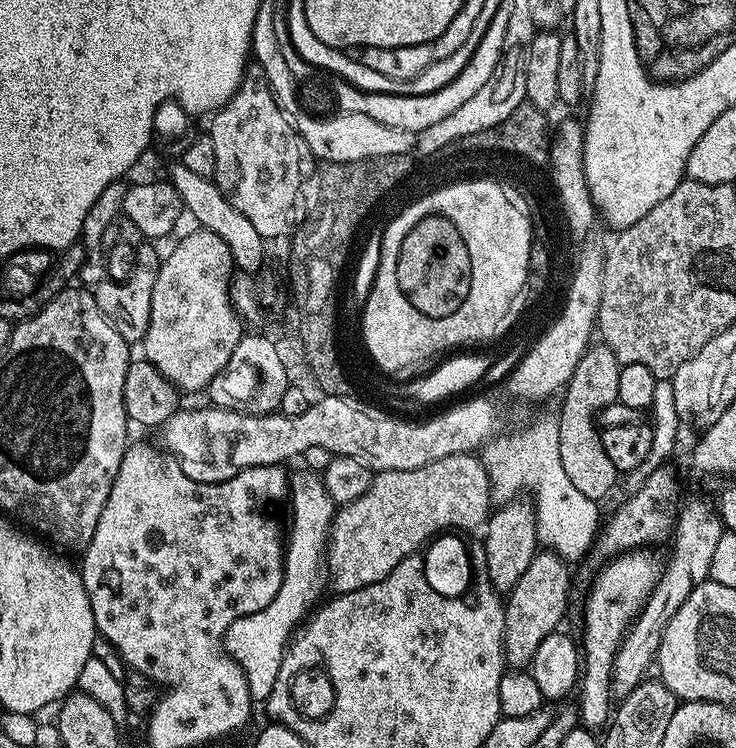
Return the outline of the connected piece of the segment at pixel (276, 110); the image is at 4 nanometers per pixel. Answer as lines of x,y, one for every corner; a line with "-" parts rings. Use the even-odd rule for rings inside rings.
249,63
246,69
244,81
240,83
240,89
230,98
230,102
226,102
211,117
212,129
210,135
214,142
214,166
216,167
216,175
214,177
218,190
222,190
222,194
226,194
226,202
230,202
230,206
234,206
234,210
239,210
242,214
246,214
246,218
250,218
250,222
254,226
254,230
258,230
258,234
264,236
265,241
270,241
276,235
289,235
292,224
292,211
296,208
296,195
300,192
300,175
304,172
304,156
306,157
306,149
304,140
298,133
291,122
291,119
280,109
278,102
274,98
272,89
268,87
268,79
259,64

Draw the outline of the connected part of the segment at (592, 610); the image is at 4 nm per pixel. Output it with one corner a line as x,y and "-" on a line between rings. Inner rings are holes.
651,547
634,548
613,556
592,580
592,589
584,600
584,644
582,640
582,667
578,681
580,708
578,720
589,732
607,729
613,715
614,704
609,688
612,681
614,658
628,628
644,610
644,603
656,588
662,575
662,556

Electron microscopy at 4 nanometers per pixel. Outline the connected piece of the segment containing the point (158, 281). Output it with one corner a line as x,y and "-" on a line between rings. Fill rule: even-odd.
200,228
184,236
172,248
172,253
163,257
160,269
154,278
154,294
150,294
150,326
142,341
143,359
155,366
181,393
203,393
209,382
230,362
234,346
245,335
241,317
231,294
234,283
234,263
230,246
218,234

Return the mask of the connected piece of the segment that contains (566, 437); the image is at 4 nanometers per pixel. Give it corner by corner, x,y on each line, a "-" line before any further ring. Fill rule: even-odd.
593,342
582,354
578,366
574,366
574,374
565,386
558,411
558,454
562,458
562,470
570,478
570,483
586,494
586,498
597,502
604,499
616,488
618,473
614,462
602,447
601,429
596,423
596,415
606,406
618,401
618,374
622,365
614,358
614,350
603,342

